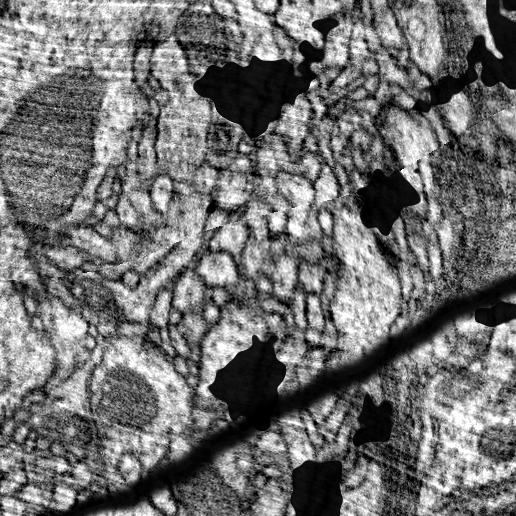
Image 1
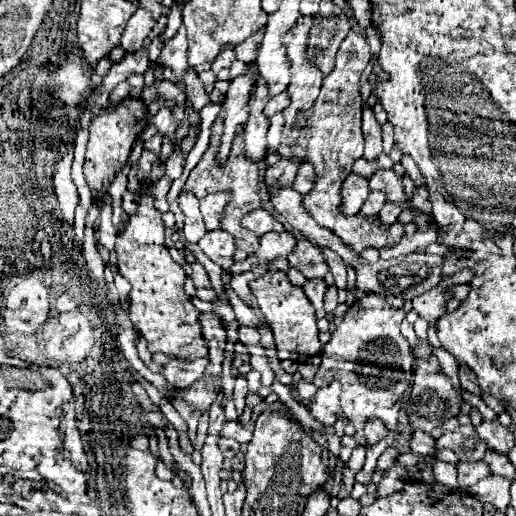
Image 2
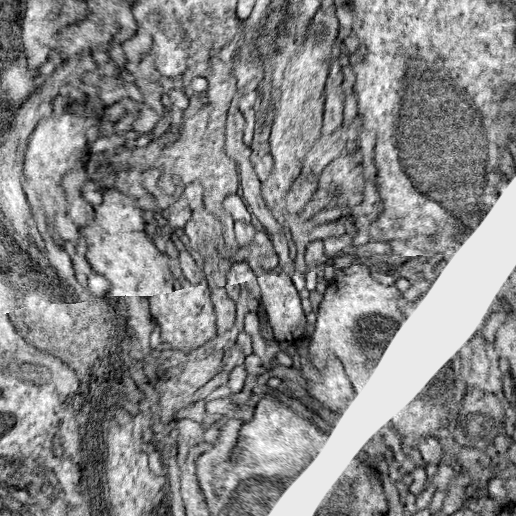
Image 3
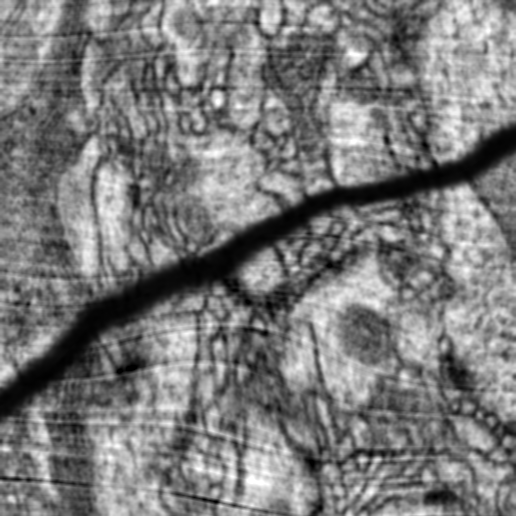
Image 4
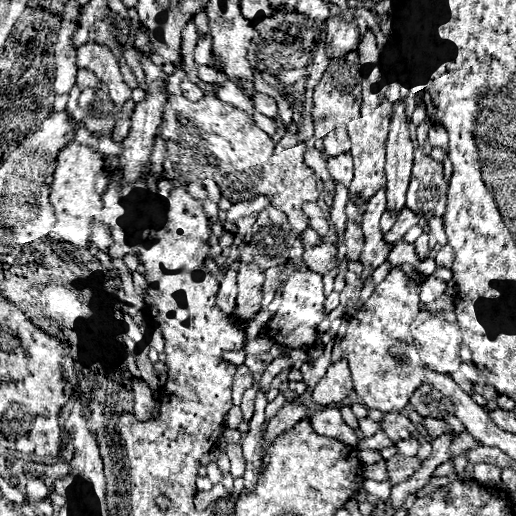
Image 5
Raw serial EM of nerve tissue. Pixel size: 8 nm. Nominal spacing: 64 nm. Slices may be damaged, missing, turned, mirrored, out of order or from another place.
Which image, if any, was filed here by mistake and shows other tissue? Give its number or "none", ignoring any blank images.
none

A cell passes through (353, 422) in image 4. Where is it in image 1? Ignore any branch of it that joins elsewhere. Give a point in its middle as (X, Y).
(128, 465)

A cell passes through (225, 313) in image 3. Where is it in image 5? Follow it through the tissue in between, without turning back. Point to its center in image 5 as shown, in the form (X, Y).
(227, 293)

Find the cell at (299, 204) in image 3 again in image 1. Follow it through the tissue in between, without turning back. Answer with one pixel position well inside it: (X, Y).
(161, 189)

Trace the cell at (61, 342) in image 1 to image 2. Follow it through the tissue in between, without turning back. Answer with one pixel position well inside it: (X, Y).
(431, 304)

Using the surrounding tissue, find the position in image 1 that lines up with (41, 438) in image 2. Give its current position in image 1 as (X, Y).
(455, 452)

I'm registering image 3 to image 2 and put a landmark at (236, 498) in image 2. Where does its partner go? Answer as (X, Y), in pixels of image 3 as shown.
(214, 462)

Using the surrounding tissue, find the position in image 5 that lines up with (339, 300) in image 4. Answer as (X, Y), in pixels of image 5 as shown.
(371, 336)

